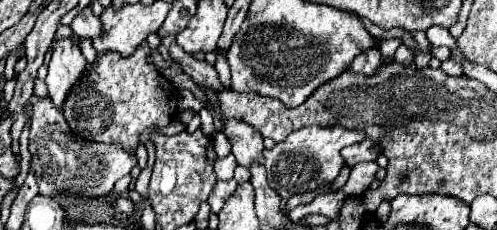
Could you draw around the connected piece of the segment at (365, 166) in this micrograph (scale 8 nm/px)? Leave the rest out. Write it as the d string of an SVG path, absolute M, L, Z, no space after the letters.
M357 163L353 169L351 169L351 175L347 179L347 183L341 187L341 191L345 191L349 197L359 197L369 185L371 181L375 179L375 173L377 173L377 163Z

